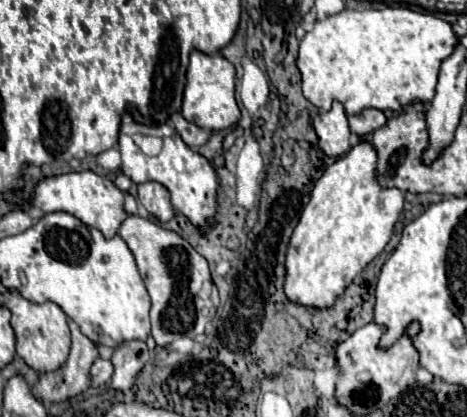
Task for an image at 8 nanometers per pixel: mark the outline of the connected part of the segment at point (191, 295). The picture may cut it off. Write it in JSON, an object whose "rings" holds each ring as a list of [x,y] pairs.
{"rings":[[[129,216],[121,224],[119,236],[133,252],[139,274],[151,296],[151,336],[155,338],[157,346],[171,344],[179,334],[189,338],[203,334],[205,324],[215,316],[215,302],[219,306],[217,288],[211,280],[207,260],[197,254],[197,250],[179,234],[141,216]]]}

